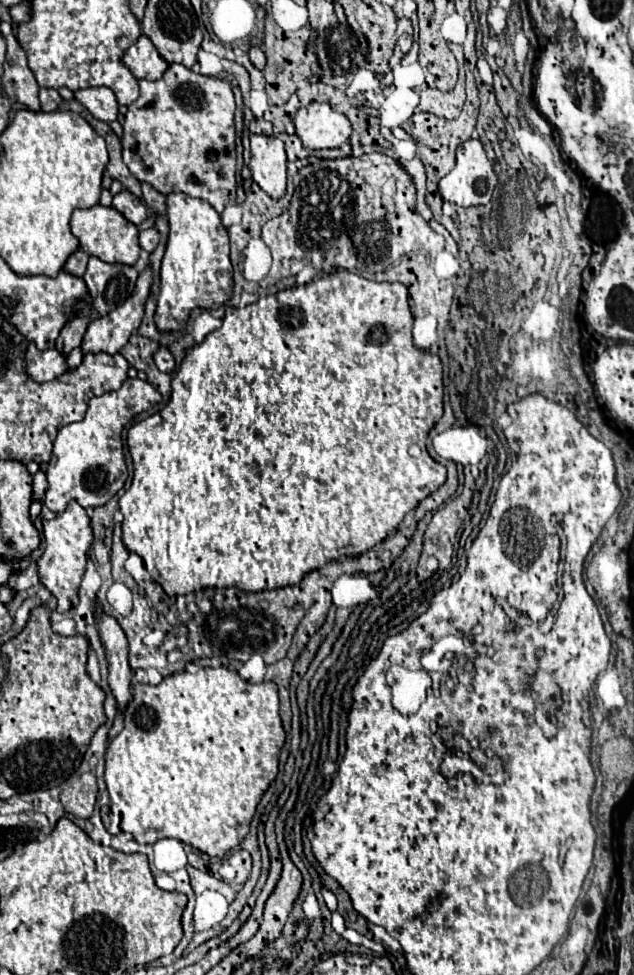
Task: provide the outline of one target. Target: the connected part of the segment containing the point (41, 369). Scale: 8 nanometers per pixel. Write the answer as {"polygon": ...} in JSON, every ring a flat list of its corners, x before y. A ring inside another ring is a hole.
{"polygon":[[30,344,24,360,26,360,26,374,34,382,50,382,58,378,62,372,66,372,66,358,58,354,54,348,38,350,34,344]]}

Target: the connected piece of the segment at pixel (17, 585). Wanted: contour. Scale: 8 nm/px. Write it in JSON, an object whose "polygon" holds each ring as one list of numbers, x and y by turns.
{"polygon":[[38,517,34,522,35,527,40,532,41,544,39,547,31,553,32,562,30,567,21,573,13,574,8,579,8,585,14,592,26,590,32,586,37,585,40,582,38,576,37,561,39,560,42,552,45,548,45,538,43,536,43,521,41,517]]}

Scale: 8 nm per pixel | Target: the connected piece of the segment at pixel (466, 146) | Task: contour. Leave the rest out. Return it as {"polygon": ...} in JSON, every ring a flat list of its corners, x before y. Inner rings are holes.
{"polygon":[[466,140,458,150,456,150,456,166,450,174,446,174,440,184,438,184,438,192,442,196,444,202,452,202,456,206,462,208,470,208,470,206,480,206,480,204,488,204,492,198,492,192,498,184,498,176,494,172,492,162,488,160,480,140]]}

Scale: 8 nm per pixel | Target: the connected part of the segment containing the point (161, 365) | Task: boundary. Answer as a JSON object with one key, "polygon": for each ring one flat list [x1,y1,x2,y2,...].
{"polygon":[[160,346,156,350,154,362,156,362,158,370,162,370,162,372,172,372,174,370,174,358,172,358,172,354,170,354,170,350,166,346]]}

